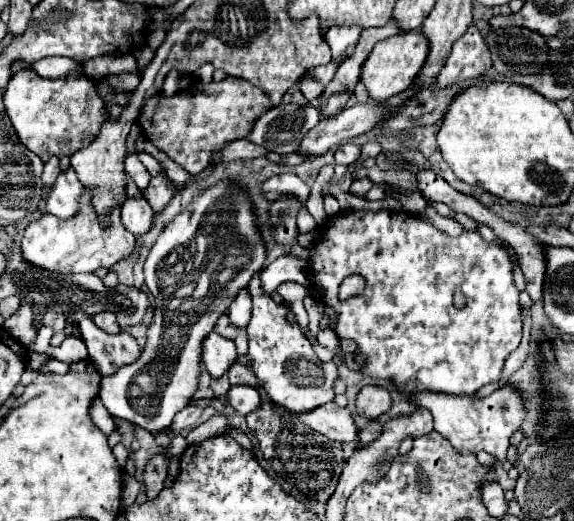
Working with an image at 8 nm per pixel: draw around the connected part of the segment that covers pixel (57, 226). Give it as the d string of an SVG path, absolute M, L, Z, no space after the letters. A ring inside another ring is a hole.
M83 191L77 217L63 220L53 215L43 215L25 229L23 235L25 261L55 273L93 273L97 267L111 267L113 263L127 259L129 255L133 255L135 237L133 233L125 231L119 213L121 207L113 209L111 225L101 227L99 217L91 205L91 195L89 191Z

